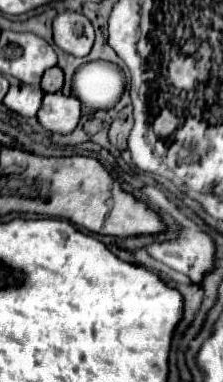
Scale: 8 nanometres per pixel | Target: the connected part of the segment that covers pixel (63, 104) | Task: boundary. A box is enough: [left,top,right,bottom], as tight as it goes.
[37,92,81,134]

